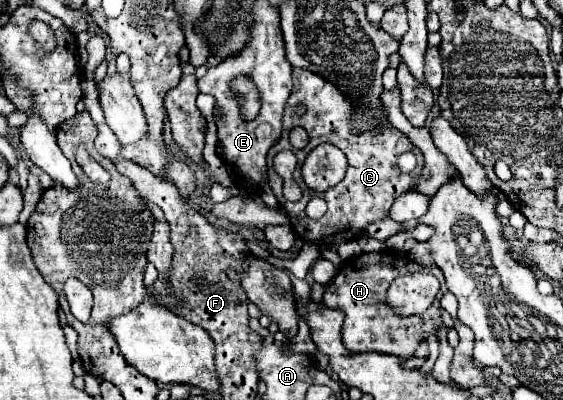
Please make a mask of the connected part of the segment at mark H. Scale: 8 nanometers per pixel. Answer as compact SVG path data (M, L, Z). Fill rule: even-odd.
M383 248L379 252L367 252L353 256L349 260L343 260L339 266L339 274L333 278L331 284L325 286L323 302L329 308L341 308L345 312L343 322L343 344L351 352L383 352L383 354L395 354L401 358L411 358L419 344L423 340L429 340L429 336L435 336L439 340L439 328L443 326L441 320L441 306L439 300L447 292L443 272L437 266L421 266L419 262L411 260L407 254L401 254L393 248ZM405 272L429 272L441 282L441 290L431 304L429 310L423 314L407 316L403 318L399 312L391 310L387 306L387 288L397 276L403 276Z

